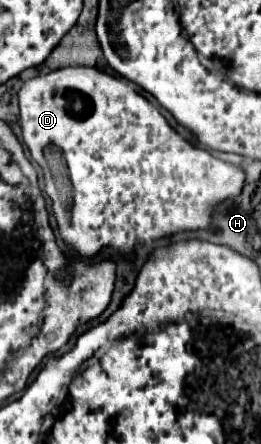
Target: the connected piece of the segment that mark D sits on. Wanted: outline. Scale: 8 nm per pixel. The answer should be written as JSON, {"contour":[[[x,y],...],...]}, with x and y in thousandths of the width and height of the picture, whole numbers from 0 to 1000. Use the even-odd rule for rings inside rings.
{"contour":[[[245,151],[245,155],[215,155],[199,164],[176,164],[161,173],[123,173],[107,178],[77,209],[77,282],[84,282],[84,313],[115,336],[123,358],[169,381],[169,408],[176,408],[176,435],[199,448],[199,471],[238,525],[238,538],[276,552],[314,579],[360,579],[391,556],[429,556],[444,565],[460,565],[475,579],[498,579],[513,570],[513,561],[559,543],[628,534],[628,529],[659,529],[674,520],[720,520],[720,516],[789,516],[805,511],[805,480],[820,471],[828,457],[874,448],[874,444],[904,444],[927,426],[935,412],[935,390],[920,376],[897,376],[881,367],[858,367],[828,354],[812,354],[797,340],[782,336],[751,336],[736,331],[720,318],[705,318],[621,264],[621,255],[605,250],[605,241],[590,241],[544,209],[529,209],[506,191],[490,191],[467,178],[444,178],[414,164],[391,164],[375,155],[352,151]]]}

